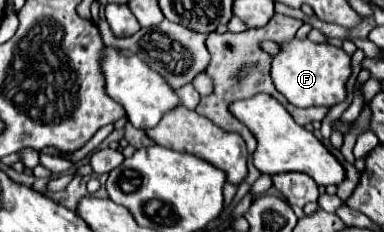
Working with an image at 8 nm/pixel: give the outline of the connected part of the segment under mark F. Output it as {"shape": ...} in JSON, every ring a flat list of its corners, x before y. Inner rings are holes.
{"shape":[[292,39,272,59,272,81,276,89,296,107,332,107,348,97,346,83,352,77,352,57,330,43,312,43,308,39]]}

